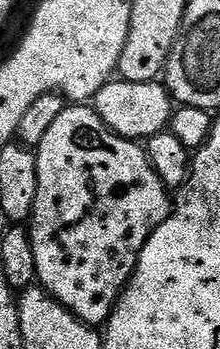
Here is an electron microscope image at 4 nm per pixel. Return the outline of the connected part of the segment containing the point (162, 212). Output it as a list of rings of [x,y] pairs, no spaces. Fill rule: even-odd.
[[[87,104],[68,105],[53,120],[45,140],[35,150],[35,159],[37,200],[29,229],[38,285],[87,326],[102,327],[130,282],[149,236],[170,216],[172,195],[149,164],[146,149],[138,141],[114,134]]]

